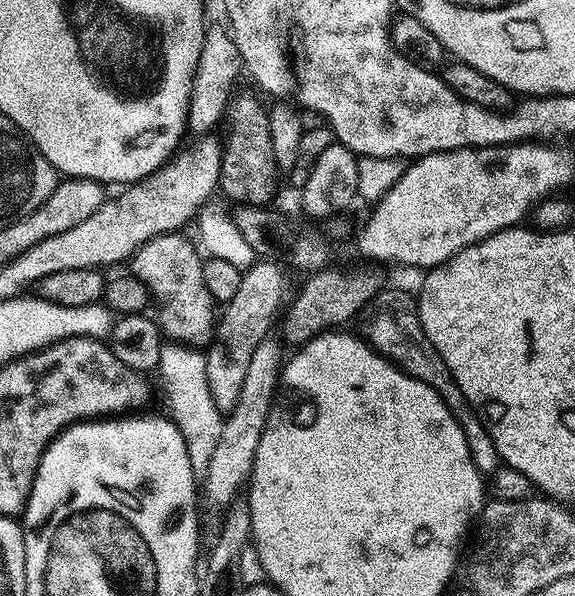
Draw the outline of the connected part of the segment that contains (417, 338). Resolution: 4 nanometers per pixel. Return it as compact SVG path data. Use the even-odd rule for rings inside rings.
M390 289L381 292L378 297L380 321L376 321L372 325L372 337L370 336L372 348L378 350L383 357L388 358L392 364L399 365L411 377L434 387L434 391L438 391L438 395L442 395L442 399L458 419L462 431L468 436L472 462L479 467L481 474L494 474L502 465L498 451L494 447L494 439L490 439L482 419L472 410L472 404L466 399L466 395L462 395L462 387L458 387L454 375L450 375L450 367L446 367L446 363L442 359L442 355L438 355L434 343L430 343L426 339L426 331L420 322L417 298L413 294L411 297L410 294L403 293L400 289Z

